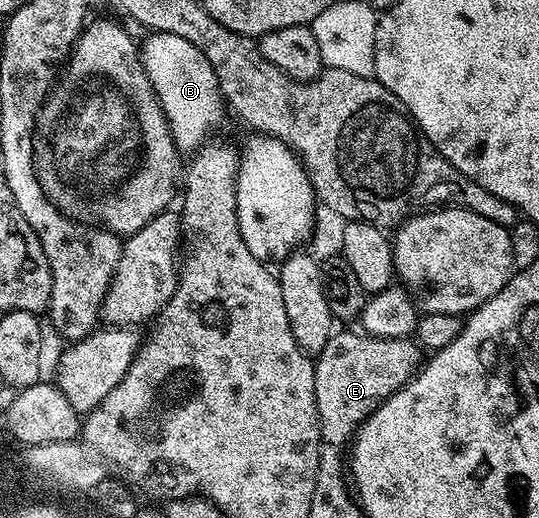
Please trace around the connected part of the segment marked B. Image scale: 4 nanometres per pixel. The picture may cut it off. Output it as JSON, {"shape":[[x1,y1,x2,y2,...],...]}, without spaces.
{"shape":[[149,32,144,44,140,45,141,65,145,67,145,73,149,76,151,86,163,106,165,116,169,119,169,128,173,132,173,140,178,149,196,150,206,143,207,137,221,124,221,119,227,113,227,105,222,97,221,89,217,87,215,70,211,70,211,62,207,62,205,55,187,38,179,38,179,34,167,34,166,32]]}

